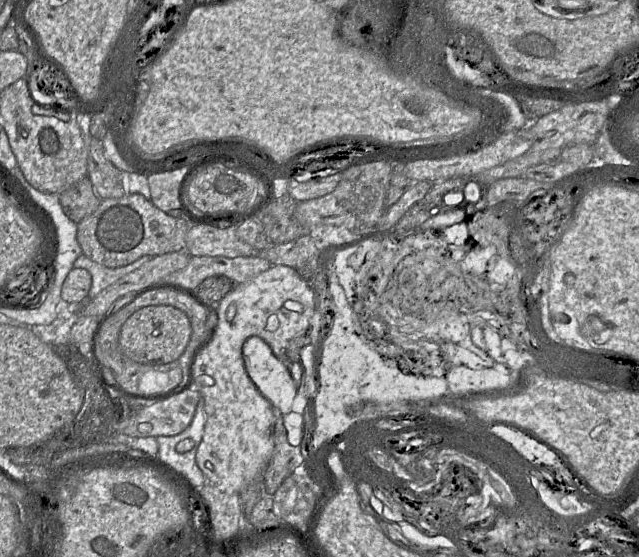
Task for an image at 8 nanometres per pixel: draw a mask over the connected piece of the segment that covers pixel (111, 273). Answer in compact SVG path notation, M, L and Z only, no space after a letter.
M84 254L80 255L74 262L73 268L86 269L92 278L91 288L87 300L95 298L103 289L116 282L121 277L139 268L144 262L153 256L142 256L133 263L118 268L109 268L94 262Z

